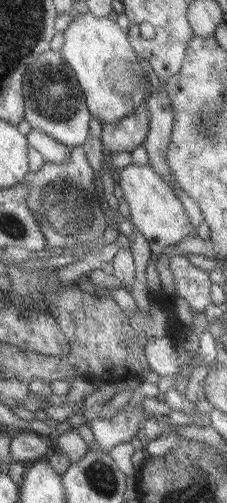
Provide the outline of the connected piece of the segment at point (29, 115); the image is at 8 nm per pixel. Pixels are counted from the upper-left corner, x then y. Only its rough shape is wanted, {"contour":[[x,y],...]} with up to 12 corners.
{"contour":[[39,54],[22,75],[23,119],[62,146],[91,116],[68,64]]}

